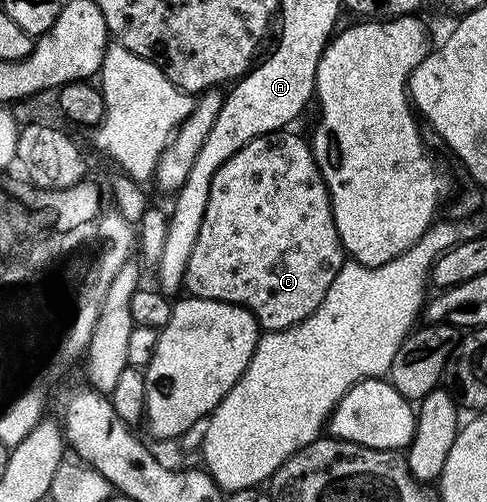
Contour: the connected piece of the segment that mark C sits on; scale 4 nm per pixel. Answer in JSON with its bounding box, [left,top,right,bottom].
[184,131,346,333]

